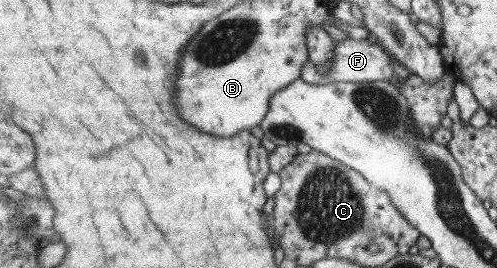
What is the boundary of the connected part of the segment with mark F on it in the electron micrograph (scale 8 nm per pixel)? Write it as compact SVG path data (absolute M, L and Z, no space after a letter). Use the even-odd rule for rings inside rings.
M348 36L348 39L336 41L336 55L332 59L332 65L328 69L328 73L318 73L318 67L312 61L306 61L302 67L302 77L304 81L312 84L329 84L330 82L371 82L371 81L387 81L394 79L396 71L392 67L390 59L392 55L386 52L384 46L370 43L366 39L355 40Z

